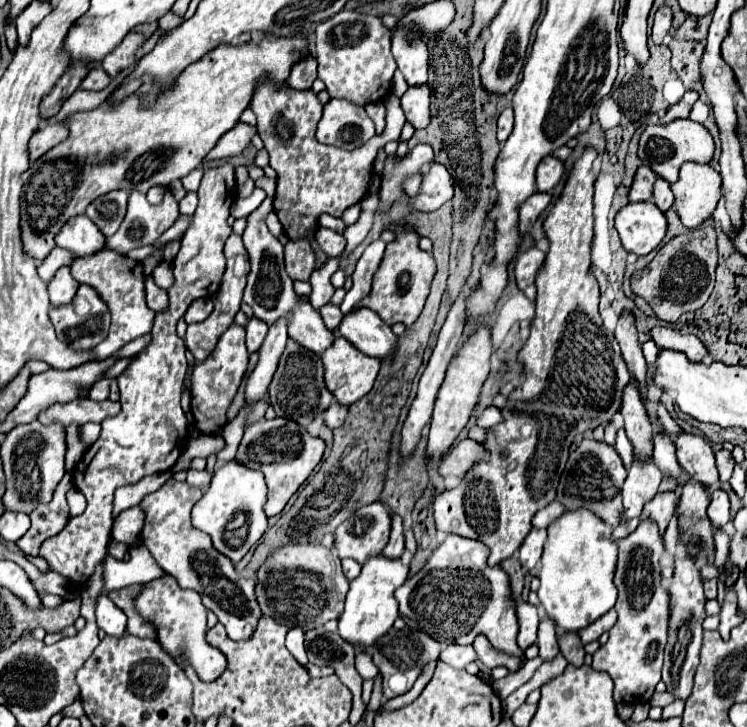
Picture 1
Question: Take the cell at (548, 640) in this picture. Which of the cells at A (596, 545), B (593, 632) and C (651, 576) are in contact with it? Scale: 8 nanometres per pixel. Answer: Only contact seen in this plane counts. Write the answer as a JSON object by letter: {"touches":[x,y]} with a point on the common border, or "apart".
{"A":{"touches":[553,621]},"B":"apart","C":"apart"}

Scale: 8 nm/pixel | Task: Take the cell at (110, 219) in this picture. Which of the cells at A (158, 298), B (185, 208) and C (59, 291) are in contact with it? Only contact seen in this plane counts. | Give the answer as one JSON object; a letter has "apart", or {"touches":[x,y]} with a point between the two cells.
{"A":"apart","B":"apart","C":"apart"}

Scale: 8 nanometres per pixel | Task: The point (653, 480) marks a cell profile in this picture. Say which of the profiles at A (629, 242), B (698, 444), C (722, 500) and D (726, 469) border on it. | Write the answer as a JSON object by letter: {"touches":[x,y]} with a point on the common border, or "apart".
{"A":"apart","B":"apart","C":"apart","D":"apart"}

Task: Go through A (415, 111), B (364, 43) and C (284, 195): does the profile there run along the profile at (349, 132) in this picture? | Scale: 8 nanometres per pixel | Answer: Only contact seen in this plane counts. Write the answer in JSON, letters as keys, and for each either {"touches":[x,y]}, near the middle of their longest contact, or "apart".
{"A":"apart","B":{"touches":[348,100]},"C":{"touches":[334,145]}}

